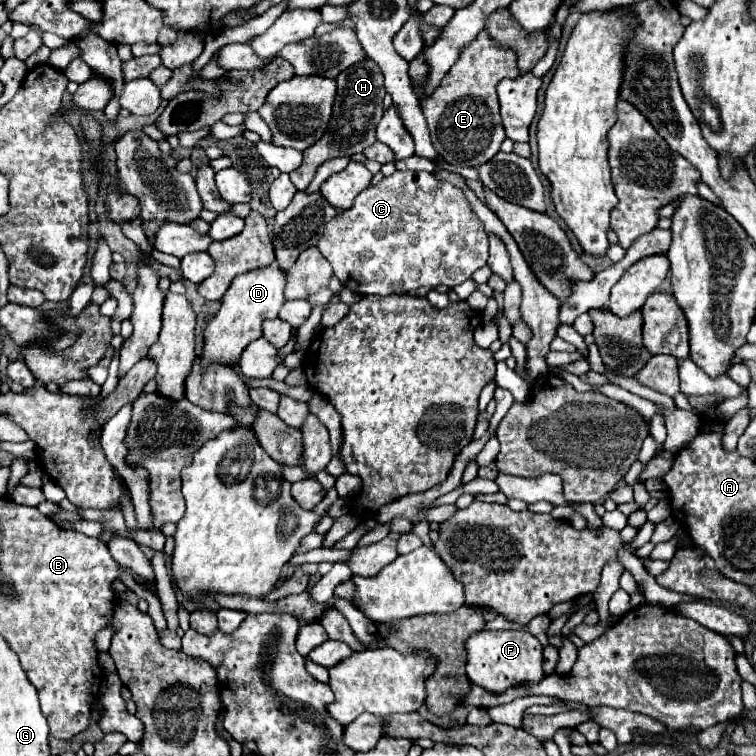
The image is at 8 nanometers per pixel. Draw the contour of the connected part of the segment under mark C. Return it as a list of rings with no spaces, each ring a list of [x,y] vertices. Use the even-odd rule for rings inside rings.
[[[406,170],[394,172],[376,186],[368,186],[360,192],[350,210],[338,212],[334,220],[326,224],[318,250],[332,264],[342,286],[354,294],[414,294],[422,286],[434,288],[442,284],[452,288],[486,266],[488,234],[460,188],[430,172]]]

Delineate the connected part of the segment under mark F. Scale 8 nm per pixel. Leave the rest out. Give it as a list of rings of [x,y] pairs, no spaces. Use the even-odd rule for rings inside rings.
[[[484,630],[468,638],[466,674],[472,684],[498,696],[522,684],[538,684],[546,674],[542,668],[542,644],[528,630]]]

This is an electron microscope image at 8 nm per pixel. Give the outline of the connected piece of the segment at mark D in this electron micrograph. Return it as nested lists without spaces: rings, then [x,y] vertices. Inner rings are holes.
[[[276,266],[258,268],[256,272],[246,272],[232,280],[230,288],[222,296],[222,306],[204,330],[204,352],[200,366],[206,370],[210,364],[238,364],[244,348],[262,336],[262,322],[278,318],[284,300],[284,280],[286,274]]]

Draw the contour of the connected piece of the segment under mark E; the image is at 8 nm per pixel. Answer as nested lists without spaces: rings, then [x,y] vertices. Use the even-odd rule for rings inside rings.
[[[482,30],[472,44],[462,48],[456,64],[442,78],[440,86],[422,100],[432,144],[444,162],[478,168],[494,158],[506,138],[500,120],[496,86],[504,78],[518,76],[520,70],[516,66],[516,52],[512,48],[500,48],[494,44],[488,30]]]

